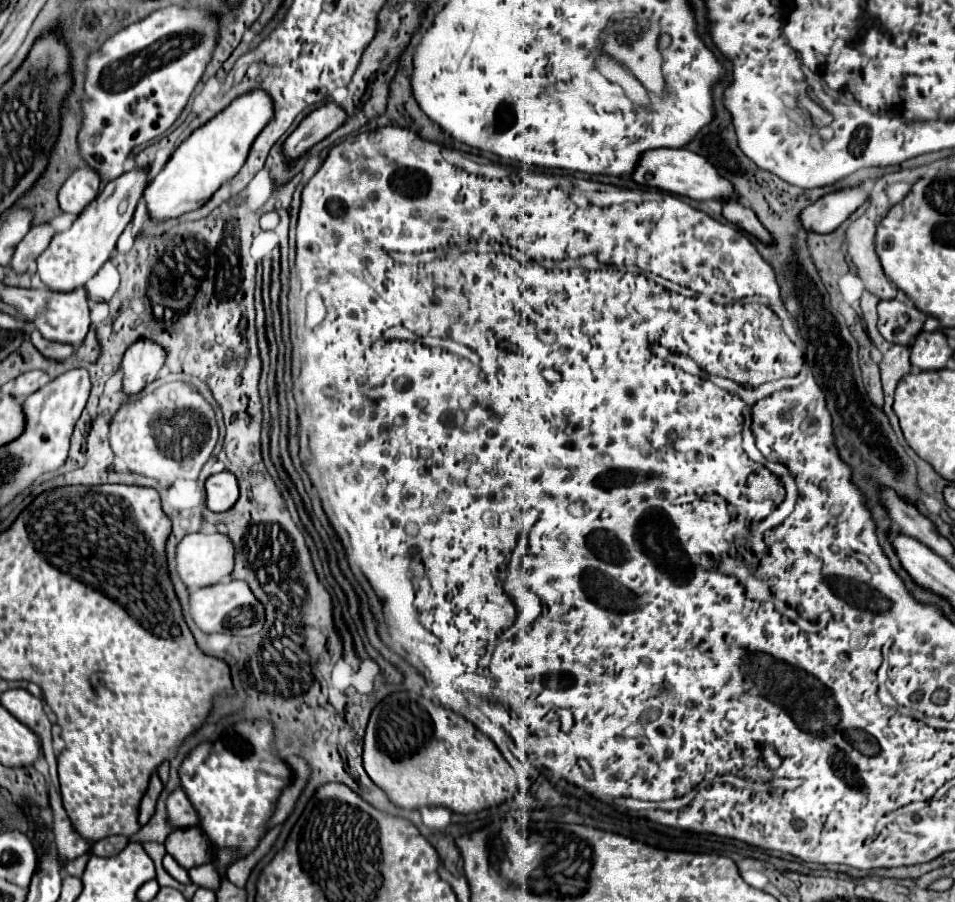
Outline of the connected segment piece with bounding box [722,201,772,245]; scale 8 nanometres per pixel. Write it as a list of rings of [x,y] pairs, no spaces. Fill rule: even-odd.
[[[726,201],[724,207],[722,207],[722,215],[738,225],[740,229],[744,229],[746,233],[754,235],[758,241],[766,243],[766,245],[772,245],[772,233],[768,233],[768,229],[764,229],[764,225],[758,221],[756,213],[752,213],[752,209],[744,207],[742,203],[738,201]]]

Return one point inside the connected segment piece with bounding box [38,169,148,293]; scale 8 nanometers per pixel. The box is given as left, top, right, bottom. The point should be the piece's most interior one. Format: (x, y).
(75, 255)

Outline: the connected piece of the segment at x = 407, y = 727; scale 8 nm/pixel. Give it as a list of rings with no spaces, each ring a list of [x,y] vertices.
[[[392,693],[370,715],[370,723],[364,737],[364,769],[368,777],[388,795],[388,799],[400,809],[422,807],[446,807],[460,815],[478,813],[482,809],[496,807],[516,795],[516,773],[504,761],[496,745],[480,733],[470,721],[458,713],[438,707],[432,701],[414,693]]]

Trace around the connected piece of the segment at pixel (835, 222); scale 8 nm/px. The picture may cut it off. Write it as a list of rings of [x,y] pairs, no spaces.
[[[846,189],[838,193],[830,193],[816,203],[808,205],[800,213],[800,225],[808,229],[808,233],[832,233],[838,225],[842,225],[850,213],[866,199],[862,189]]]

